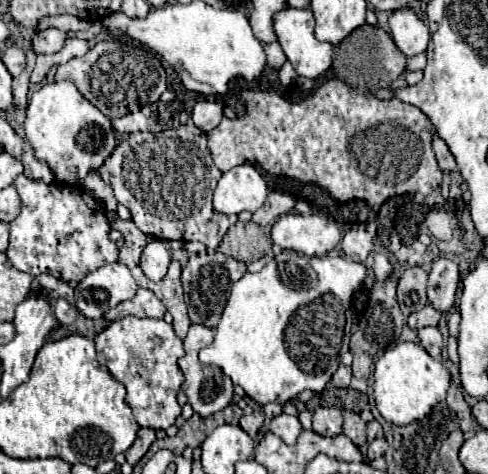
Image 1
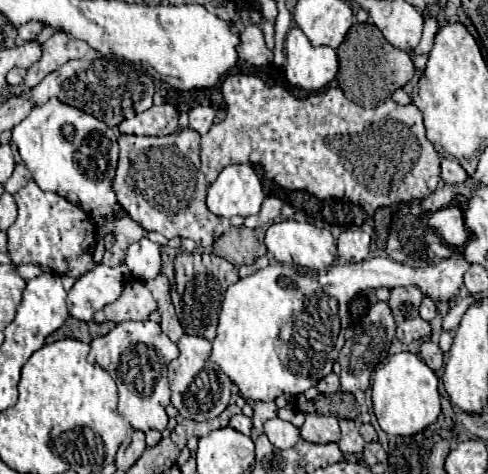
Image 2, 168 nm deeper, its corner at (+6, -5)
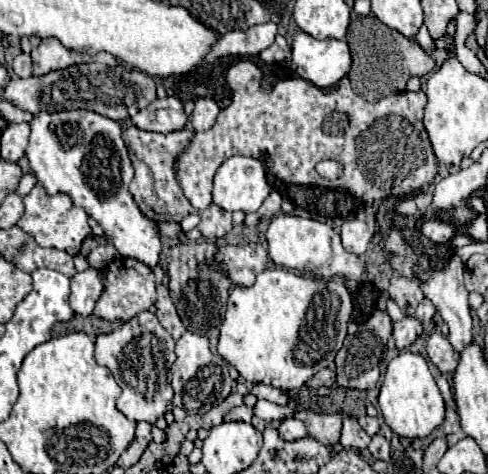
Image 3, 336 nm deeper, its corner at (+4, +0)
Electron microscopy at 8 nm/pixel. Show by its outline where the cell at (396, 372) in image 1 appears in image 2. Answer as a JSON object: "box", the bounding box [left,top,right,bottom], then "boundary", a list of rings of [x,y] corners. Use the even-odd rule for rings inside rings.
{"box":[371,352,441,436],"boundary":[[[399,352],[395,356],[389,358],[389,362],[381,364],[375,374],[373,374],[373,384],[371,384],[371,390],[373,390],[373,410],[375,410],[375,416],[377,416],[377,422],[379,426],[387,432],[387,434],[393,434],[393,436],[413,436],[413,434],[419,434],[423,432],[429,424],[433,424],[441,412],[441,406],[439,406],[439,380],[435,376],[435,372],[415,354],[411,352]]]}

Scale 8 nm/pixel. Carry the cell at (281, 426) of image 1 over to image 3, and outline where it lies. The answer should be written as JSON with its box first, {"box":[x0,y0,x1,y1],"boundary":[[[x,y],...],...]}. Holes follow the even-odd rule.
{"box":[279,419,307,441],"boundary":[[[285,419],[281,425],[279,425],[279,437],[285,439],[285,441],[295,441],[295,439],[301,439],[301,437],[307,437],[307,429],[305,425],[299,421],[299,419]]]}

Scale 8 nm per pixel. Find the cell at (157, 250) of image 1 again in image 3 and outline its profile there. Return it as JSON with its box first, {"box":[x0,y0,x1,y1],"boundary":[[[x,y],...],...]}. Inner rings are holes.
{"box":[25,109,161,269],"boundary":[[[83,109],[37,113],[29,125],[31,137],[25,155],[45,191],[49,195],[67,193],[77,207],[83,207],[105,229],[121,257],[137,259],[153,269],[159,263],[161,239],[153,229],[153,221],[139,211],[127,189],[133,179],[133,167],[121,139],[121,125]]]}

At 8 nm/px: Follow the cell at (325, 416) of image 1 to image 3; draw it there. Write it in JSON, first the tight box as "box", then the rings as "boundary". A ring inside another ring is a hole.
{"box":[295,411,341,445],"boundary":[[[299,411],[295,413],[307,427],[307,433],[323,445],[337,445],[341,437],[341,413],[313,413],[313,411]]]}

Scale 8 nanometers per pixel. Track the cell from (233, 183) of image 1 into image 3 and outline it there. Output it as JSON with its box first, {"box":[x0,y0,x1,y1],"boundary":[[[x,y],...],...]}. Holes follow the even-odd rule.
{"box":[213,157,271,213],"boundary":[[[229,157],[215,173],[213,203],[229,213],[257,211],[269,193],[271,187],[259,159]]]}

